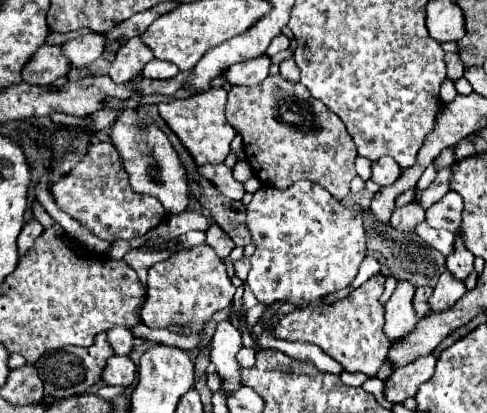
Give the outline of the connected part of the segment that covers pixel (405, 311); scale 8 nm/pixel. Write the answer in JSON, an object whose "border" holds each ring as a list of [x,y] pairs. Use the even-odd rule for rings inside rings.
{"border":[[[398,282],[394,294],[384,306],[384,334],[388,334],[388,340],[394,344],[400,338],[406,338],[416,328],[416,312],[412,308],[412,296],[414,286],[410,282]]]}

